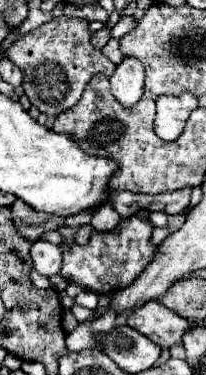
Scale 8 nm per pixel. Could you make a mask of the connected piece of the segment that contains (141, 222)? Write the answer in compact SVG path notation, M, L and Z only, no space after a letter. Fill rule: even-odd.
M139 210L133 216L121 218L119 224L109 232L93 230L87 244L77 244L77 240L75 240L79 226L73 226L73 228L59 226L57 232L63 236L63 244L61 244L63 268L59 274L69 284L81 286L95 294L111 294L113 288L125 288L125 286L133 284L133 280L149 264L153 250L155 250L155 246L151 242L153 224L147 220L147 214L149 214L149 210Z

